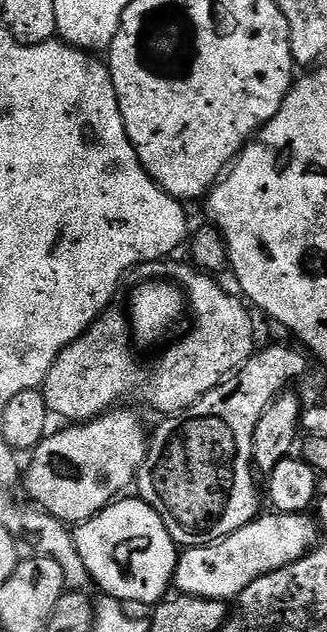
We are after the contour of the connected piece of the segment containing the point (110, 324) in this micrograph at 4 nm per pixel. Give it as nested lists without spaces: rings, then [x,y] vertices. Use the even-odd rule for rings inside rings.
[[[195,273],[199,275],[191,275],[187,279],[187,295],[191,298],[191,303],[195,306],[195,324],[191,327],[191,332],[188,333],[184,339],[179,339],[155,364],[151,367],[151,372],[147,376],[143,376],[139,372],[139,363],[135,360],[135,355],[131,352],[131,331],[127,328],[127,319],[123,315],[111,315],[112,313],[104,313],[95,320],[95,324],[85,334],[81,337],[77,337],[77,341],[73,341],[69,344],[66,349],[56,357],[53,361],[53,365],[49,369],[49,373],[45,377],[43,386],[41,388],[45,401],[47,402],[48,412],[52,416],[60,415],[63,419],[91,419],[88,423],[79,423],[76,427],[67,427],[64,431],[59,431],[54,435],[54,433],[48,434],[39,443],[38,447],[34,448],[30,452],[29,458],[31,458],[31,468],[26,468],[25,474],[22,476],[21,483],[25,488],[26,494],[29,496],[31,502],[39,504],[43,510],[50,513],[55,519],[60,519],[61,522],[68,525],[78,525],[83,523],[87,519],[92,519],[98,511],[102,511],[104,507],[108,506],[116,497],[119,495],[127,486],[134,484],[136,482],[137,476],[139,474],[139,469],[142,467],[143,463],[147,460],[147,448],[149,446],[149,435],[148,432],[143,432],[143,423],[134,415],[131,411],[107,411],[110,409],[114,403],[119,403],[122,399],[127,399],[131,394],[136,391],[149,406],[155,411],[164,411],[162,414],[167,417],[174,417],[179,414],[179,412],[184,411],[192,407],[197,401],[201,401],[201,397],[205,397],[205,393],[209,393],[215,386],[228,375],[235,374],[252,355],[255,354],[257,350],[257,344],[255,344],[255,323],[251,320],[251,315],[247,312],[248,304],[244,302],[238,294],[230,295],[227,291],[222,291],[217,284],[214,283],[214,278],[208,277],[203,273]]]

